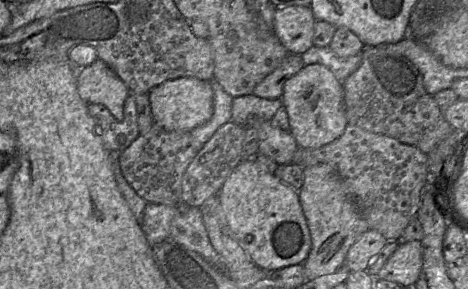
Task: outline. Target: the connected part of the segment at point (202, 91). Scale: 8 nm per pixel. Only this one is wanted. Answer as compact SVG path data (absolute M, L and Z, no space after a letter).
M194 77L166 80L148 92L154 123L167 131L190 132L206 123L213 114L211 82Z

